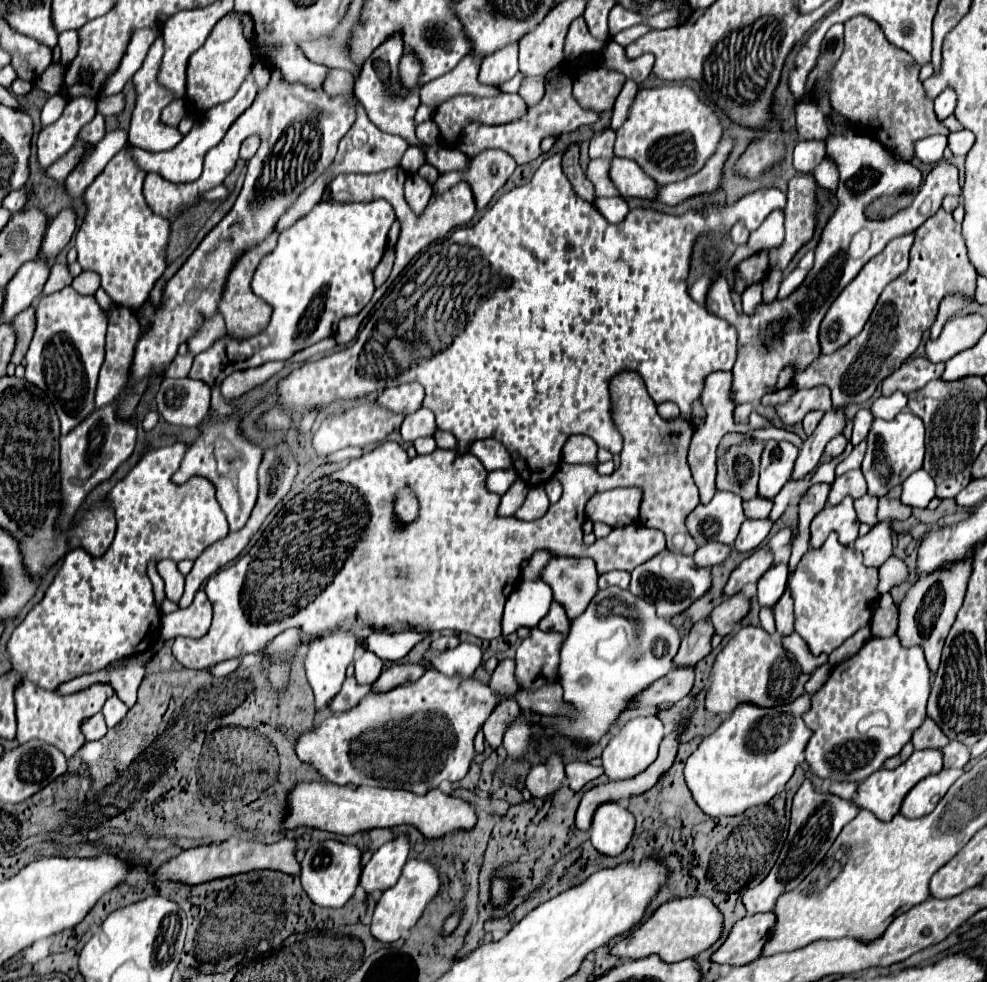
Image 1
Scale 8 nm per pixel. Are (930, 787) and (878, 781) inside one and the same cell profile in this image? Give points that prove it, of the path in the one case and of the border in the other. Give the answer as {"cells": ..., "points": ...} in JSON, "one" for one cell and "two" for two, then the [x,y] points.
{"cells":"two","points":[[900,813],[901,804],[905,796],[911,791],[911,788],[927,776],[938,774],[944,768]]}

